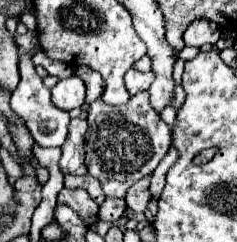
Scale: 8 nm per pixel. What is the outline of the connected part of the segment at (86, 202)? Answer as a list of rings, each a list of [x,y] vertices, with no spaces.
[[[62,190],[58,196],[58,204],[74,208],[88,226],[94,224],[94,216],[98,214],[98,204],[94,204],[94,200],[86,194],[86,190]]]

